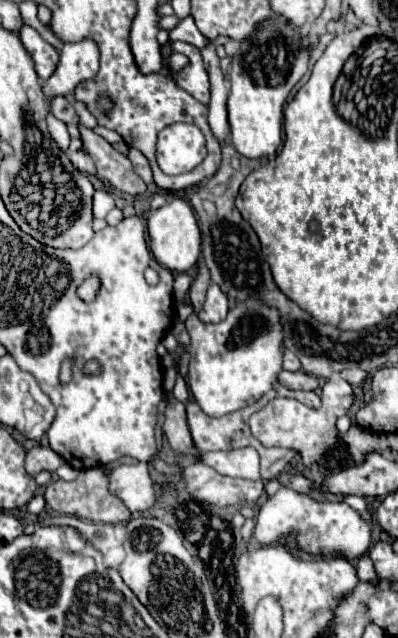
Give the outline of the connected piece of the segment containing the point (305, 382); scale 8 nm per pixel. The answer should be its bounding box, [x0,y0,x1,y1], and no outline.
[279,370,319,390]

